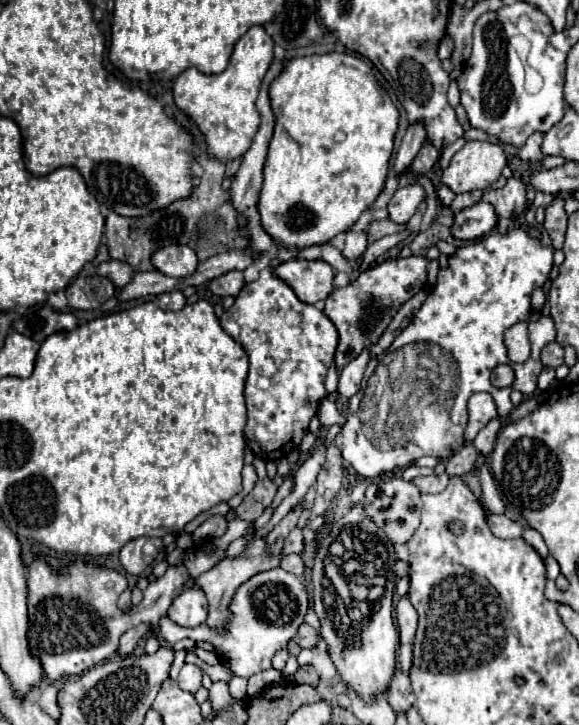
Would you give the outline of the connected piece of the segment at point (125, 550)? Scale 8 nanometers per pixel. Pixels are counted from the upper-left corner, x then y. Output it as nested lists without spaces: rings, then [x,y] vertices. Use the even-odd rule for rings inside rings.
[[[137,538],[137,540],[131,540],[129,544],[125,544],[119,552],[119,562],[123,566],[123,570],[127,574],[141,574],[151,562],[153,562],[153,556],[151,558],[143,558],[141,556],[141,548],[145,542],[153,542],[157,546],[157,550],[163,550],[163,542],[159,538]]]

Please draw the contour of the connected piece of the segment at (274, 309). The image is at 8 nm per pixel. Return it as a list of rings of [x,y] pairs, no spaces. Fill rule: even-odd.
[[[273,264],[267,266],[265,270],[261,270],[261,274],[255,282],[245,284],[243,292],[239,292],[235,304],[221,316],[223,330],[231,338],[235,338],[239,344],[243,344],[243,348],[249,356],[249,376],[245,382],[245,400],[247,400],[249,420],[245,426],[245,440],[247,440],[247,446],[253,450],[253,454],[263,460],[279,460],[279,458],[287,456],[289,452],[297,450],[301,438],[309,430],[311,418],[317,414],[319,402],[327,396],[325,376],[327,376],[327,370],[333,362],[335,348],[337,348],[337,328],[333,326],[333,322],[315,306],[303,304],[295,296],[295,292],[273,274],[273,268],[275,268]],[[287,310],[299,312],[301,320],[289,322],[293,326],[285,326],[279,330],[279,326],[273,324],[271,318],[283,316]],[[261,378],[269,380],[269,386],[261,388],[259,386]]]

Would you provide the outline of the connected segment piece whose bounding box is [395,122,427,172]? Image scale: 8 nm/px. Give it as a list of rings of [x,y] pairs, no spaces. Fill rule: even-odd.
[[[415,122],[407,128],[407,132],[403,136],[403,142],[401,142],[401,146],[397,150],[397,156],[395,156],[395,172],[403,172],[411,166],[411,162],[417,156],[425,138],[427,138],[427,132],[425,132],[423,122]]]

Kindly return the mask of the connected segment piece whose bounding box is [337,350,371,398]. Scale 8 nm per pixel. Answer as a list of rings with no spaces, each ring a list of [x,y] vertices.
[[[363,350],[355,360],[347,362],[341,370],[341,376],[339,376],[339,396],[343,398],[351,398],[353,394],[359,392],[361,388],[361,378],[363,378],[363,372],[365,372],[365,366],[369,362],[369,350]]]

